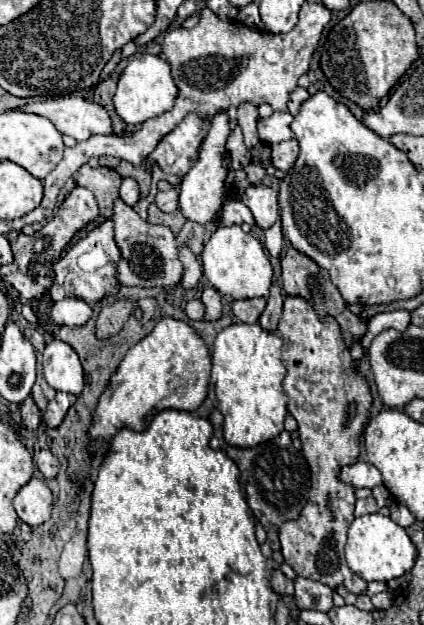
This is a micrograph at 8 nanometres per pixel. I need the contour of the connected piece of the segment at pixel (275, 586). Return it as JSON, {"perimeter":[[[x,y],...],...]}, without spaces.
{"perimeter":[[[280,570],[272,572],[272,590],[278,594],[294,594],[294,582],[288,580]]]}

